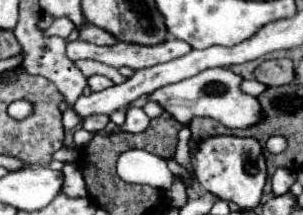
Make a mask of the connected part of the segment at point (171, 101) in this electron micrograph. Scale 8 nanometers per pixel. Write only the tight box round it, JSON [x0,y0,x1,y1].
[150,67,260,169]

